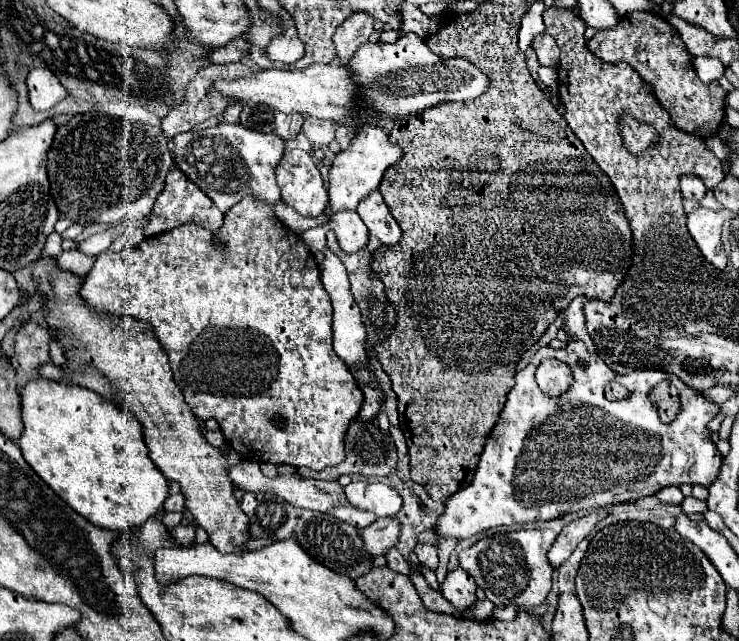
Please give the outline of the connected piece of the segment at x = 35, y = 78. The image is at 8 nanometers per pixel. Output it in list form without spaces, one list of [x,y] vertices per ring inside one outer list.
[[[32,68],[26,78],[26,86],[28,86],[30,106],[36,112],[50,110],[68,96],[68,90],[48,68]]]

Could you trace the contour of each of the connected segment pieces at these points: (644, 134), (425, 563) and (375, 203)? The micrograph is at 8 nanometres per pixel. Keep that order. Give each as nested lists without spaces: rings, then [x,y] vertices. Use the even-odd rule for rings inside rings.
[[[624,116],[620,118],[620,136],[624,146],[628,148],[630,154],[646,154],[648,150],[652,150],[652,146],[656,146],[660,142],[660,134],[644,122],[638,122],[634,116]]]
[[[418,544],[418,546],[414,548],[414,554],[418,556],[420,568],[428,568],[428,570],[436,572],[436,568],[438,568],[436,546],[430,546],[430,544]]]
[[[374,190],[368,198],[364,198],[364,202],[360,202],[356,212],[364,220],[370,236],[376,236],[384,246],[398,244],[402,230],[396,224],[396,220],[392,218],[392,214],[390,214],[388,206],[384,204],[378,190]]]

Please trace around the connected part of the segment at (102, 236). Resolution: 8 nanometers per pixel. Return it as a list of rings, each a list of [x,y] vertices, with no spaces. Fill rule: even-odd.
[[[114,230],[98,232],[98,234],[90,236],[90,238],[86,238],[86,240],[78,246],[78,250],[80,250],[82,254],[86,254],[86,256],[98,256],[100,252],[104,252],[104,250],[110,248],[112,240],[114,240]]]

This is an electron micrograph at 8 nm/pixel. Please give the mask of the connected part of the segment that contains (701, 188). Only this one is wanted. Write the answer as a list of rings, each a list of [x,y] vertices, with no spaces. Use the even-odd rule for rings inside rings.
[[[686,174],[680,178],[680,190],[682,190],[682,196],[692,202],[700,202],[706,194],[704,182],[700,182],[700,178],[696,178],[694,174]]]

